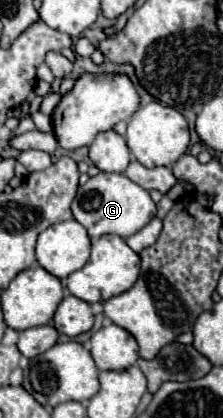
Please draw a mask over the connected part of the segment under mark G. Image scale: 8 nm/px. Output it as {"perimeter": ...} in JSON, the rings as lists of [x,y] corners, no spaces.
{"perimeter":[[[100,172],[98,176],[90,178],[84,186],[78,188],[78,194],[72,202],[72,214],[74,220],[86,228],[92,240],[104,234],[116,234],[120,238],[128,238],[138,230],[142,230],[156,216],[156,204],[152,202],[150,194],[142,186],[134,184],[130,178],[122,174]]]}

